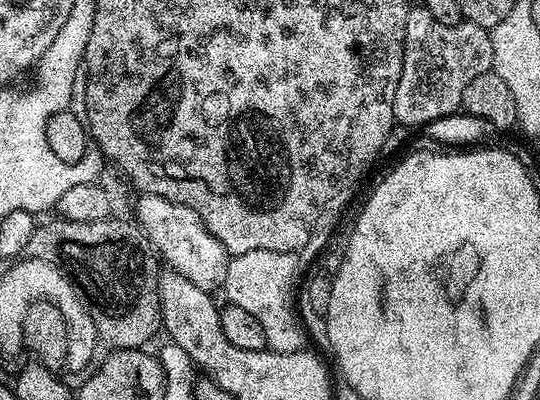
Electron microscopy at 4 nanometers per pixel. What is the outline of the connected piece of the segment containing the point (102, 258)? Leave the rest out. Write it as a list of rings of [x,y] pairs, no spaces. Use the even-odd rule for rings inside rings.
[[[54,218],[51,224],[37,225],[22,256],[57,265],[74,278],[81,272],[106,272],[99,280],[86,276],[80,283],[80,292],[95,323],[101,347],[106,350],[145,349],[146,343],[162,328],[162,303],[158,297],[159,257],[145,235],[147,233],[141,227],[133,228],[128,221],[117,218],[87,224]],[[38,240],[42,240],[42,248],[38,248]]]

